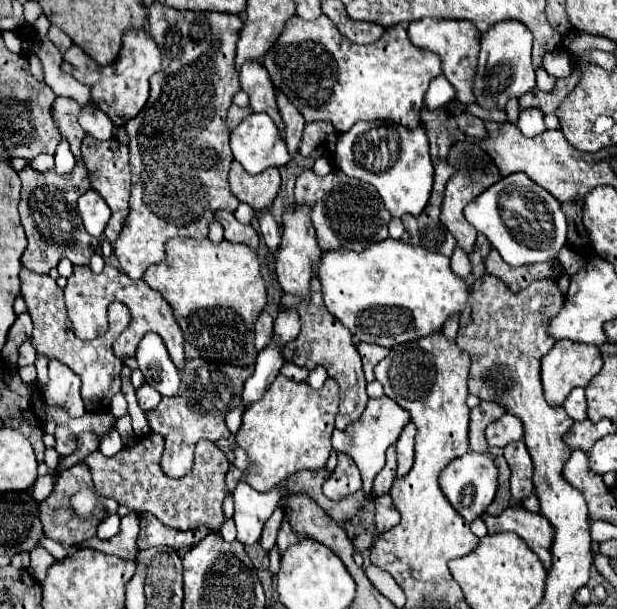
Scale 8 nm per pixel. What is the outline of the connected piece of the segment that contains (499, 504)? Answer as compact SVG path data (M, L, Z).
M497 457L499 463L499 491L495 495L495 501L491 503L491 507L487 509L489 515L499 515L501 511L507 509L511 493L509 493L509 465L505 463L503 457Z

